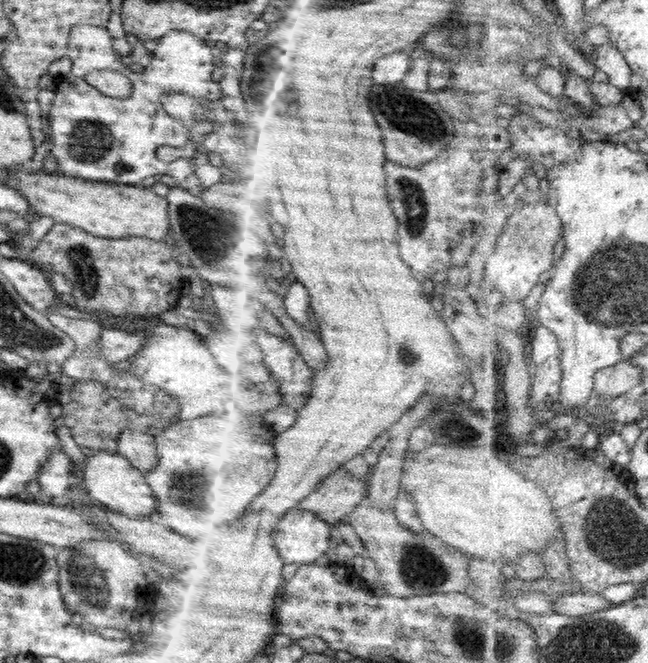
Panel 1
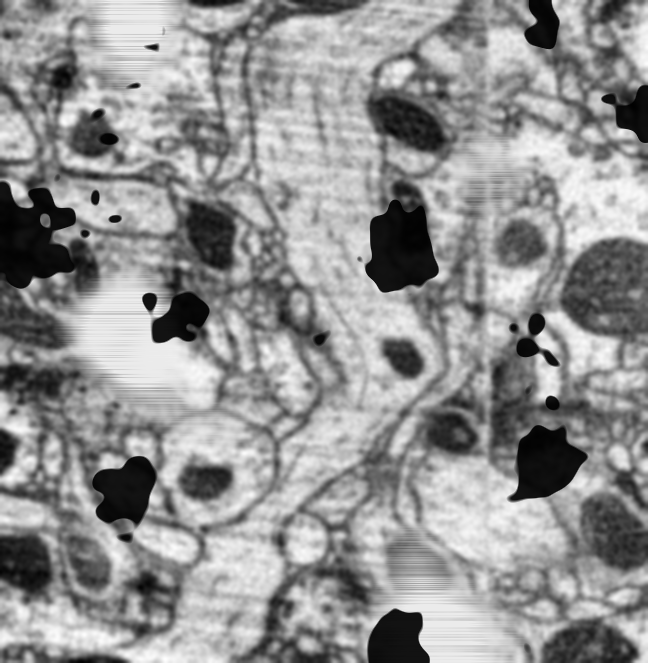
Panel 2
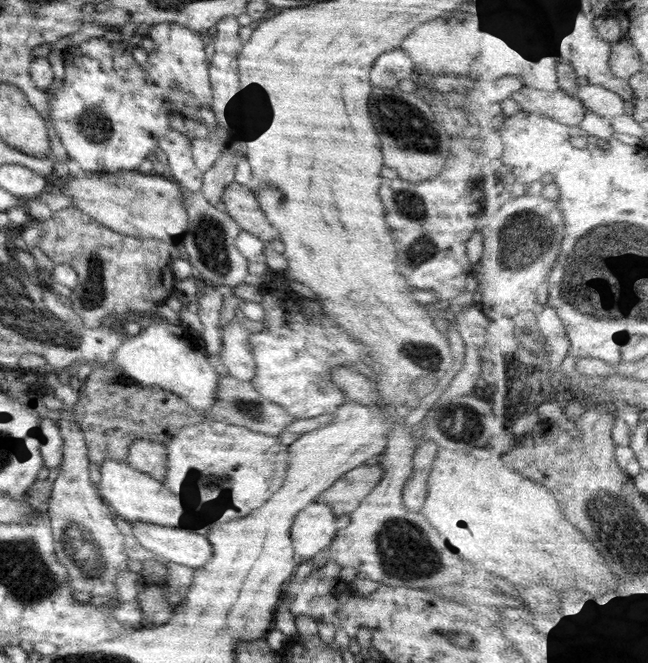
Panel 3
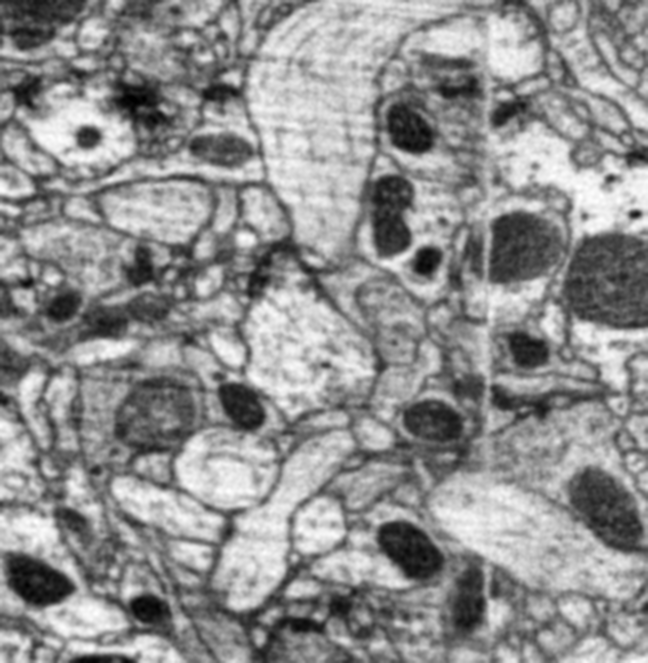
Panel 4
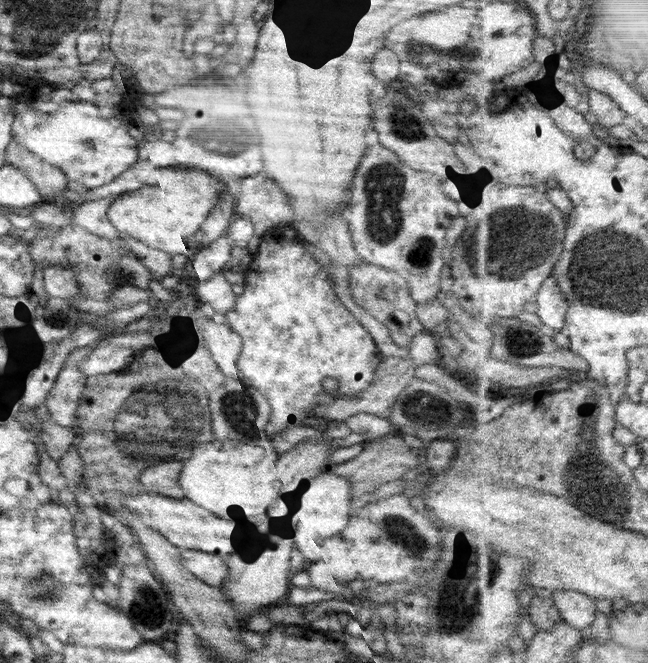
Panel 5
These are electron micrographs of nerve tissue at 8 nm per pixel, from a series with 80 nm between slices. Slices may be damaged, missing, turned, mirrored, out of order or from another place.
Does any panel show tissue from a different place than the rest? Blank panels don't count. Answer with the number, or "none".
none

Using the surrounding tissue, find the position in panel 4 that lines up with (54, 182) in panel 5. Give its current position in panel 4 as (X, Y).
(50, 173)

